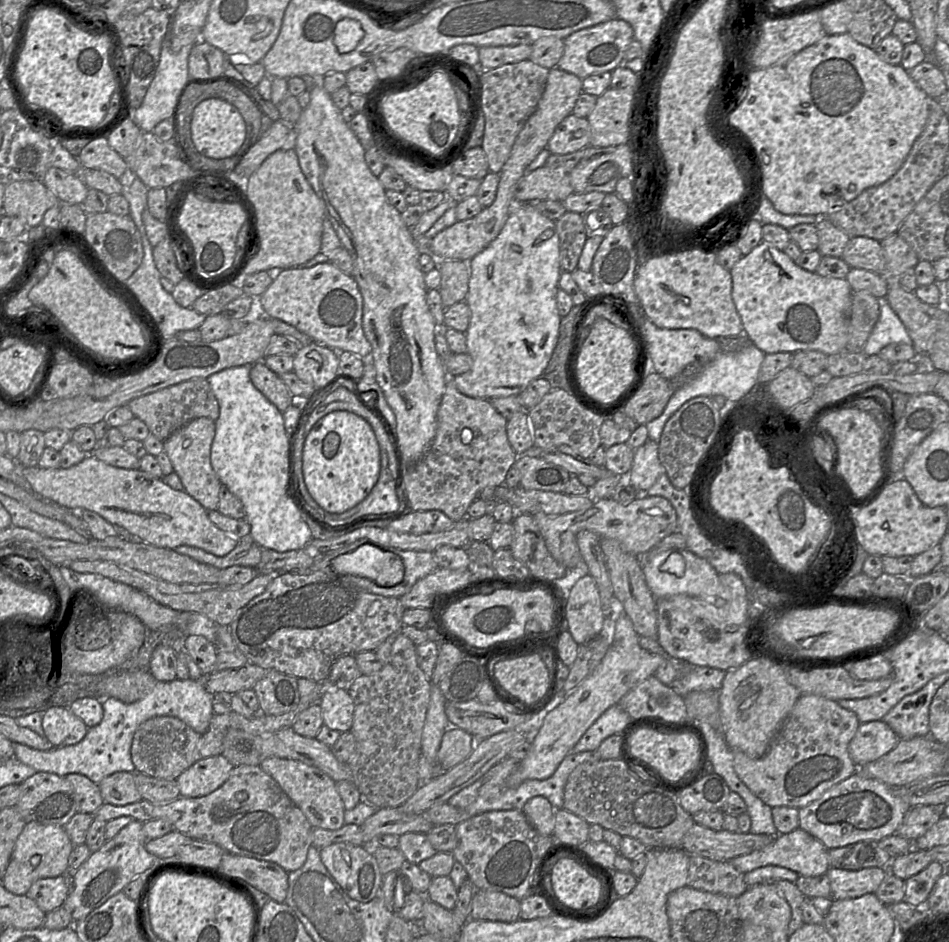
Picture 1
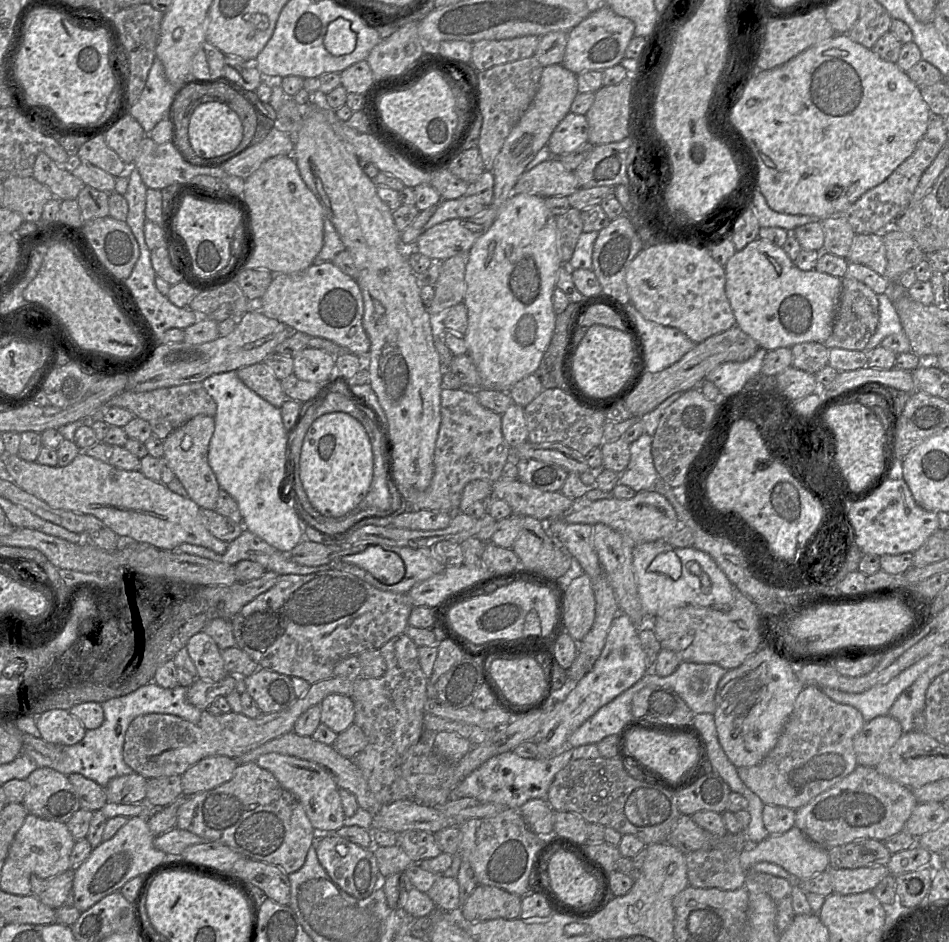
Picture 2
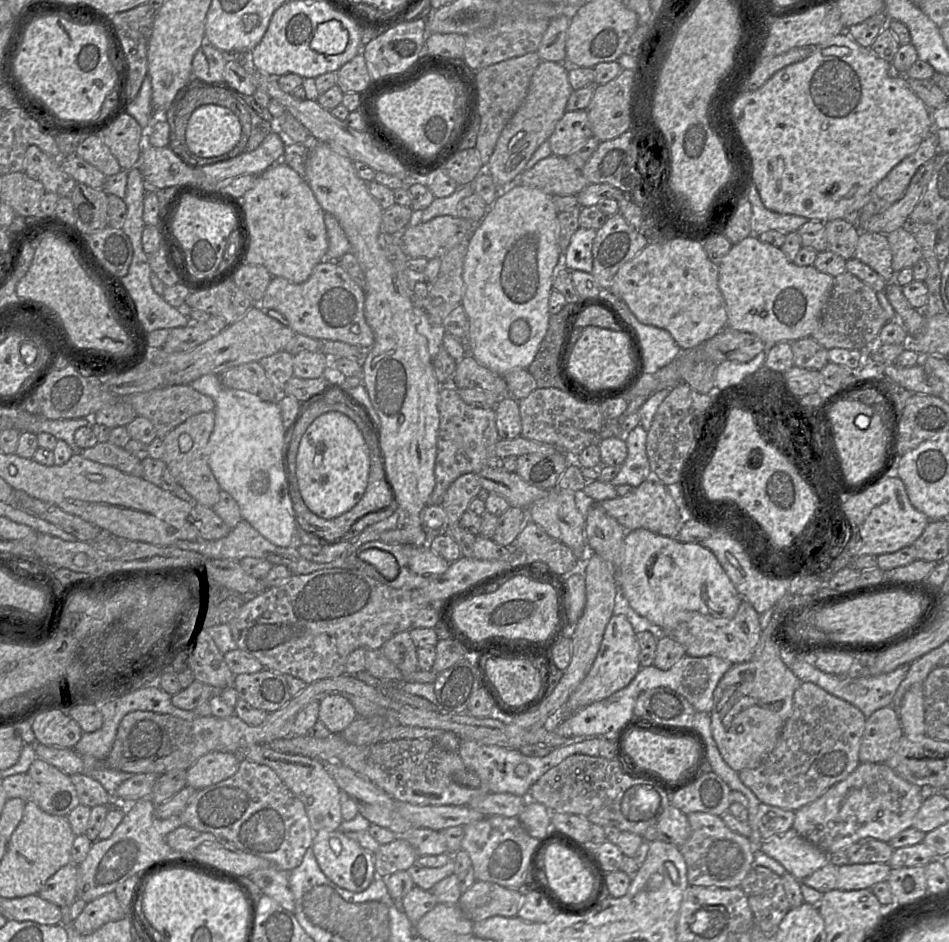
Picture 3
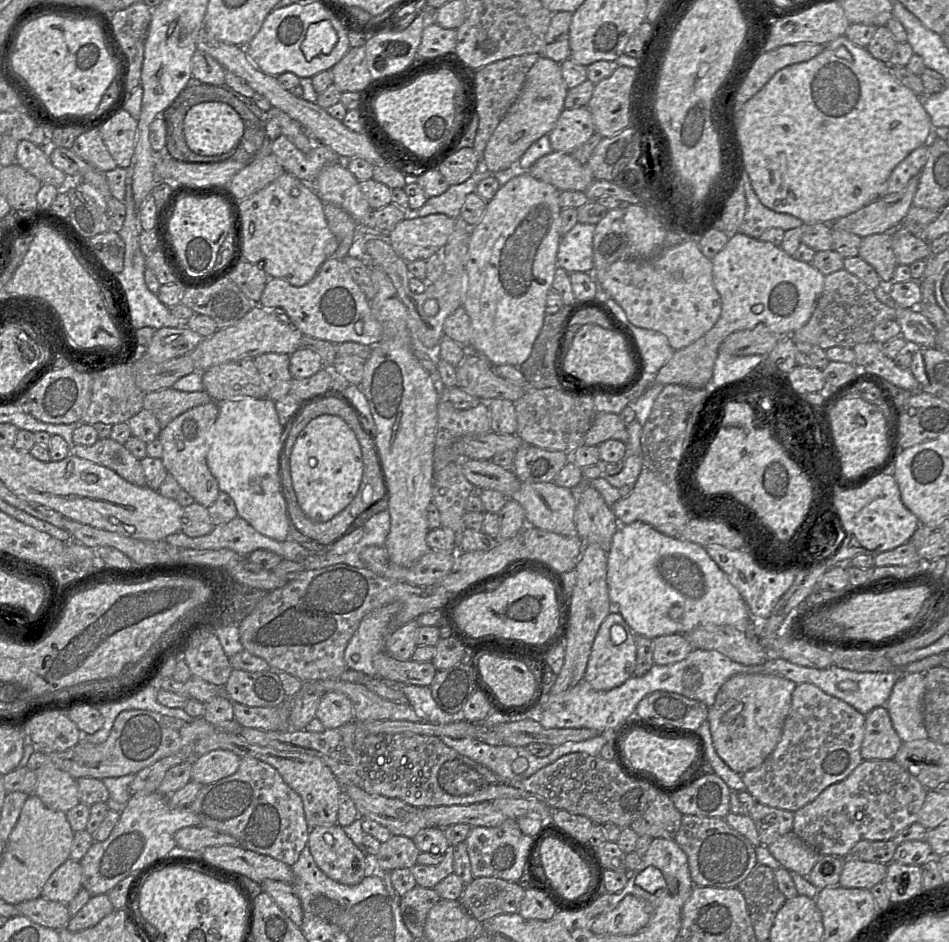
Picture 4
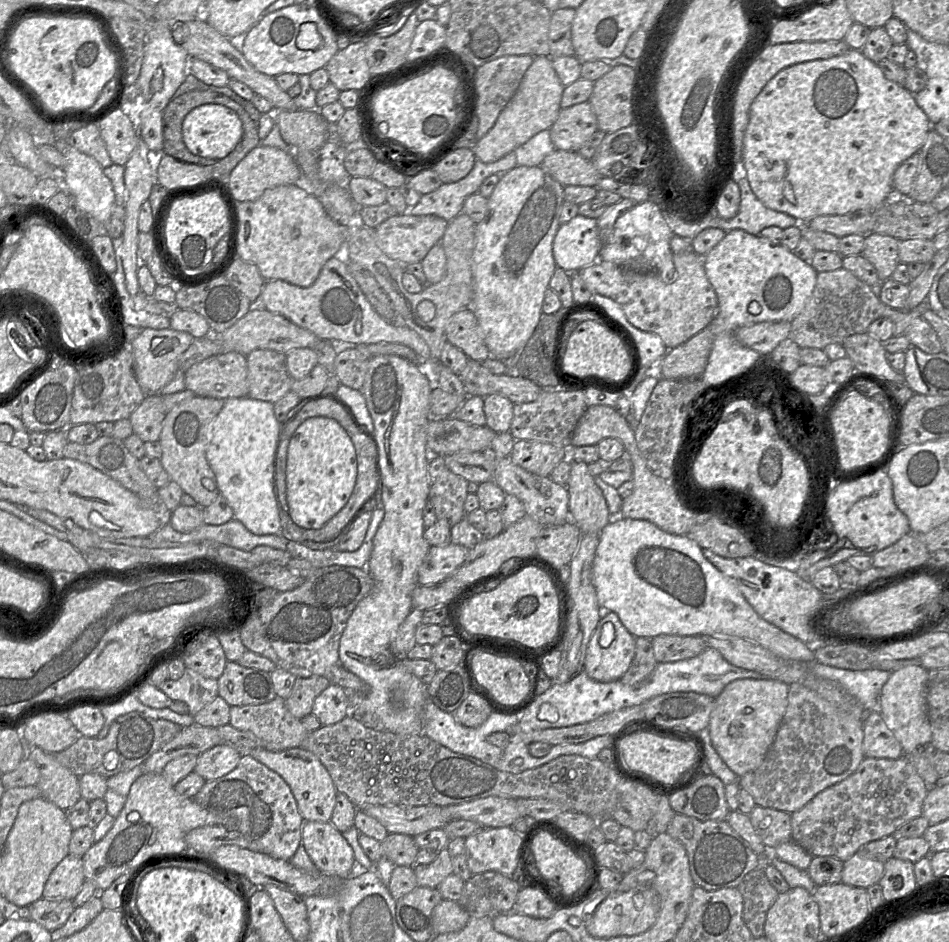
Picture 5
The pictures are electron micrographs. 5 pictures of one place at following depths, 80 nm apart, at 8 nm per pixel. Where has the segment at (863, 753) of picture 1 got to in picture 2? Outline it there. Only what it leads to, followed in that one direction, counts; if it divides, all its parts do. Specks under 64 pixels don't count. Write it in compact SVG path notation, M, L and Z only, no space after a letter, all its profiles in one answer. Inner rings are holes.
M888 714L866 722L853 740L858 765L877 766L903 734L899 721Z

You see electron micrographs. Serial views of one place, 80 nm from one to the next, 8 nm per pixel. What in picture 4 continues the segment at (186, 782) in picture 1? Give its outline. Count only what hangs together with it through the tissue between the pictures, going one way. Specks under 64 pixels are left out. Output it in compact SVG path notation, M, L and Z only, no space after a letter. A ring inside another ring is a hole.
M230 750L209 751L193 760L192 780L208 785L234 774L241 757Z

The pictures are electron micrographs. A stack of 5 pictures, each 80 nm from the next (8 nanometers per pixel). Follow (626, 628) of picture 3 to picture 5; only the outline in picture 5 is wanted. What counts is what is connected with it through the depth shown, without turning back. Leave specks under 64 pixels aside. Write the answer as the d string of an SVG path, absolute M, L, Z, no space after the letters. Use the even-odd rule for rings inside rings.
M611 612L600 619L588 643L583 670L598 682L619 680L635 654L636 638Z

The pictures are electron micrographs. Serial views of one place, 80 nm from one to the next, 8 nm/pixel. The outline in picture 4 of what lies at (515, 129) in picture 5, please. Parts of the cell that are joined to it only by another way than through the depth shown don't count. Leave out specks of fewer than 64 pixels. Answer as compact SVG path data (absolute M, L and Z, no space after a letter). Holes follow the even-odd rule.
M540 56L528 71L521 93L502 118L486 145L482 166L490 172L497 173L516 166L524 152L536 140L543 135L548 135L553 129L564 109L564 100L568 91L560 64Z

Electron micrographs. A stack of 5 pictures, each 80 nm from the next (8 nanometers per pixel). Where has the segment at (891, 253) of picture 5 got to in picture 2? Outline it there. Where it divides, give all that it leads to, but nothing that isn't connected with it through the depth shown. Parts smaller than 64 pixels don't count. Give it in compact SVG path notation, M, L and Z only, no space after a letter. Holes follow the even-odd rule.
M855 234L846 259L848 262L863 264L879 275L884 275L887 259L883 234Z

